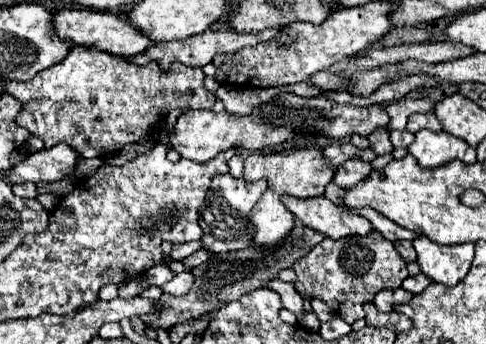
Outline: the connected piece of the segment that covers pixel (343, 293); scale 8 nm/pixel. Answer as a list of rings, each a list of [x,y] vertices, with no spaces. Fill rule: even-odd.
[[[371,231],[365,237],[357,235],[337,241],[325,237],[305,257],[295,261],[293,269],[297,273],[297,291],[301,295],[305,291],[315,299],[325,301],[349,325],[363,317],[363,303],[373,301],[373,297],[383,289],[401,287],[403,279],[409,275],[407,265],[395,251],[393,243],[377,231]]]

